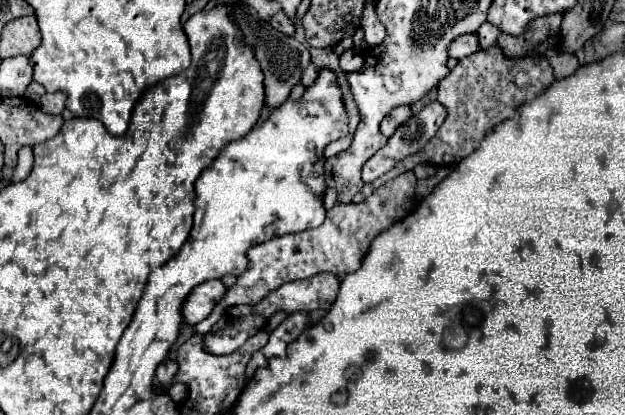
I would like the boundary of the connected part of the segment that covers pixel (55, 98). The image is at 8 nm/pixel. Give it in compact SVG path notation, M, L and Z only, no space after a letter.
M46 93L40 101L40 109L48 115L60 115L66 103L66 95L64 93Z

